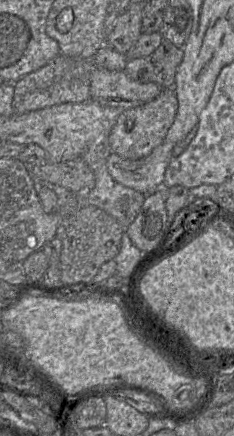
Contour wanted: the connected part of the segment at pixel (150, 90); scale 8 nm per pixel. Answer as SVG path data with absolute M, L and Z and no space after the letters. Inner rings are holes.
M98 66L92 70L90 97L103 106L116 109L134 108L154 100L162 90L163 88L153 81L140 83L131 79L124 70L110 71Z

